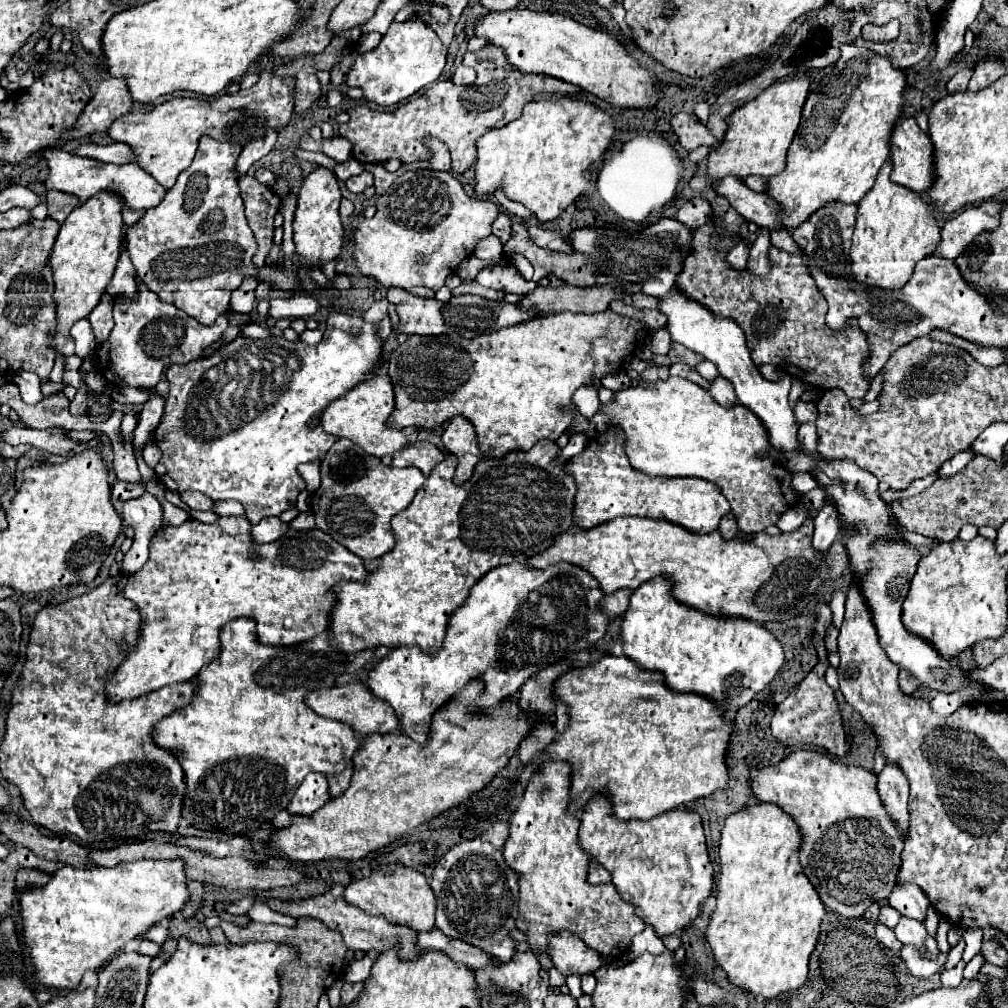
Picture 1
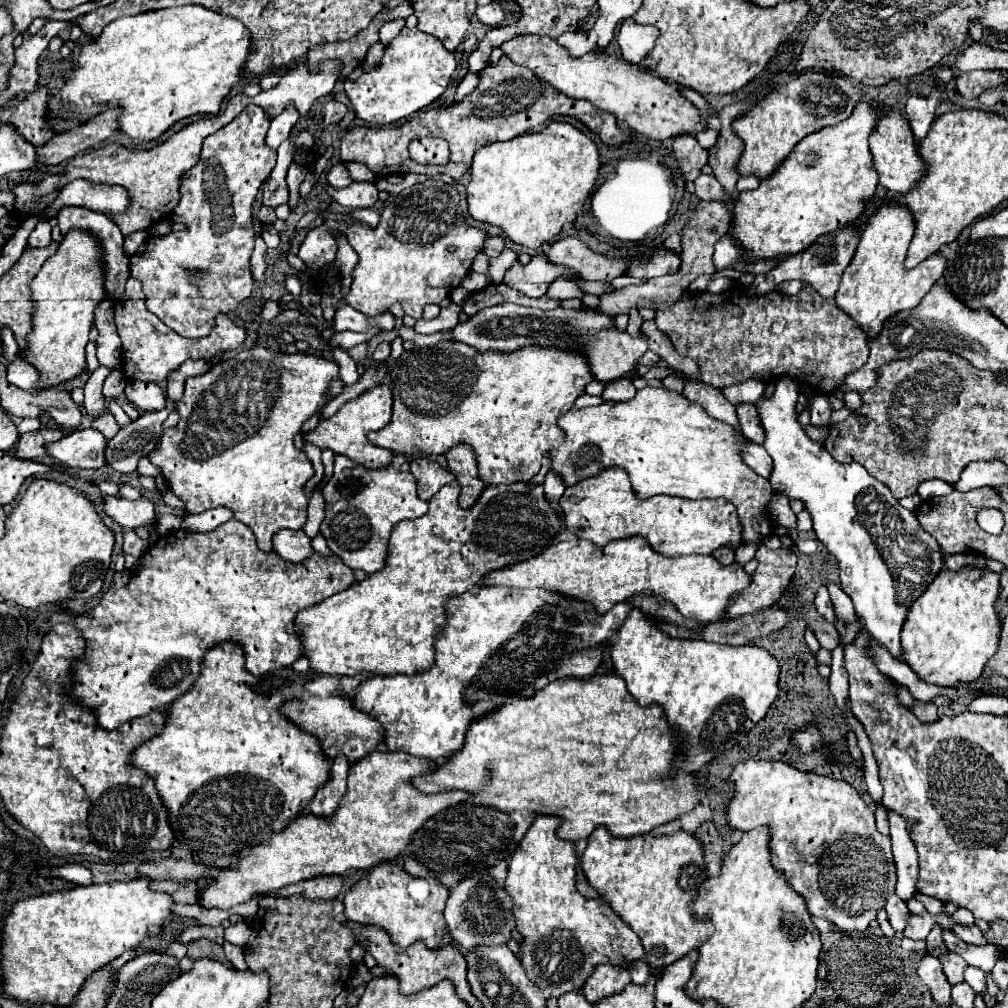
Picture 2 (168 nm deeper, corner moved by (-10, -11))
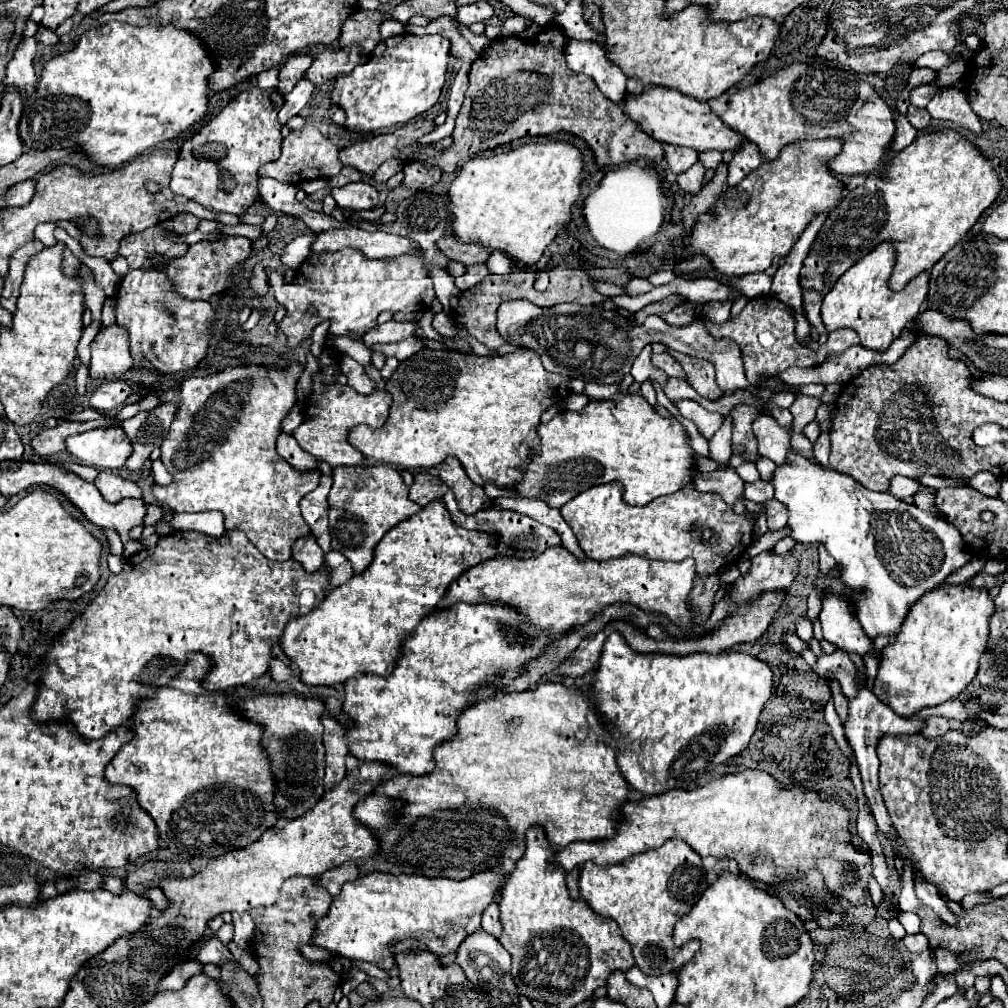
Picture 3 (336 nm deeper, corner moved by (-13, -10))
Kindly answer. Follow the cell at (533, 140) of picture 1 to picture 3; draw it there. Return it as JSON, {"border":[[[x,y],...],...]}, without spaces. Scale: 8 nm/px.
{"border":[[[554,139],[466,161],[448,191],[456,237],[464,243],[478,241],[488,249],[500,249],[534,265],[558,229],[570,223],[570,209],[580,197],[582,167],[582,151],[568,141]]]}

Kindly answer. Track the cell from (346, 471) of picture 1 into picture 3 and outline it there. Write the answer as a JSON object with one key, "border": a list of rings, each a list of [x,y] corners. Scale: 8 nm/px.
{"border":[[[372,465],[372,467],[338,467],[332,475],[334,483],[330,489],[330,537],[332,537],[332,549],[340,551],[354,567],[354,573],[364,573],[368,565],[372,563],[374,549],[380,543],[380,539],[400,521],[408,519],[410,515],[416,515],[422,507],[418,503],[412,503],[408,499],[408,485],[402,481],[400,473],[392,465]]]}

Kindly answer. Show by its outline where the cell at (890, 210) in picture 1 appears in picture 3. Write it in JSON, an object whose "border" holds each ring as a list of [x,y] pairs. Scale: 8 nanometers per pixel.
{"border":[[[888,241],[876,245],[872,253],[856,261],[830,289],[822,301],[822,321],[828,331],[848,327],[860,335],[860,345],[866,349],[884,351],[902,333],[906,323],[920,311],[922,301],[928,295],[928,271],[916,275],[904,289],[890,289],[890,275],[894,267],[896,251]]]}

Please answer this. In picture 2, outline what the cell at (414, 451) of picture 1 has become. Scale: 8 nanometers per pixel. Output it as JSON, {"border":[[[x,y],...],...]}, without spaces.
{"border":[[[427,458],[411,460],[411,474],[417,480],[417,496],[421,496],[421,500],[429,500],[439,488],[453,482],[453,474]]]}

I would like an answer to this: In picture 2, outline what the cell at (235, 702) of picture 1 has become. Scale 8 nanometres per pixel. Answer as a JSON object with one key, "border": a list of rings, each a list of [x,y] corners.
{"border":[[[233,642],[209,648],[195,684],[167,708],[169,716],[163,730],[141,744],[129,758],[131,766],[155,780],[159,798],[169,812],[173,830],[169,854],[173,858],[207,866],[213,864],[215,868],[231,866],[239,852],[247,852],[255,844],[261,844],[269,834],[281,832],[289,820],[297,818],[303,806],[315,796],[317,788],[329,778],[331,760],[321,752],[317,738],[301,732],[279,712],[281,704],[293,698],[291,690],[295,688],[295,696],[299,696],[307,680],[289,668],[255,678],[245,672],[243,662],[241,646]]]}

